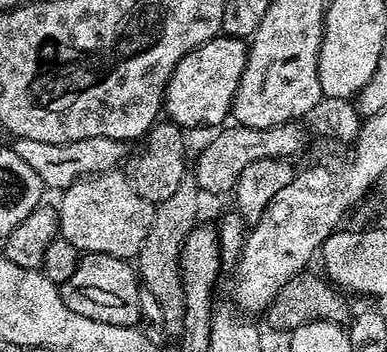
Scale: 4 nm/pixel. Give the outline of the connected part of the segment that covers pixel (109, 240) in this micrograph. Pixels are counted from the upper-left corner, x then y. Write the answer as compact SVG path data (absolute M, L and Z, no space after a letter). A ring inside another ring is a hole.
M111 172L107 174L101 174L99 176L93 177L83 177L80 181L74 183L71 187L64 190L63 193L59 195L60 198L60 206L58 205L58 217L60 220L60 229L58 231L59 237L65 238L67 242L70 244L74 244L76 249L81 252L87 252L90 254L109 254L110 256L114 256L115 258L122 258L125 260L132 260L137 257L140 253L140 249L142 248L142 244L146 240L146 236L148 235L148 230L152 226L152 216L154 213L153 203L147 202L146 200L142 200L140 196L136 192L134 192L134 188L132 185L128 183L127 177L123 173L120 172Z

